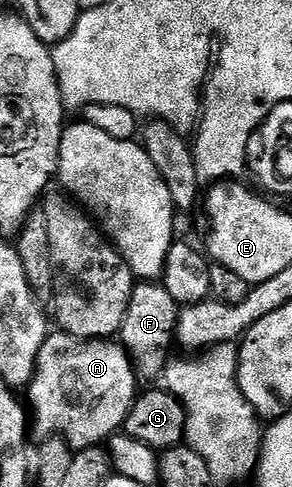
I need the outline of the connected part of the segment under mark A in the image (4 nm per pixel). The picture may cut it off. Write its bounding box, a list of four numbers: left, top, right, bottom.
[26,332,138,450]

